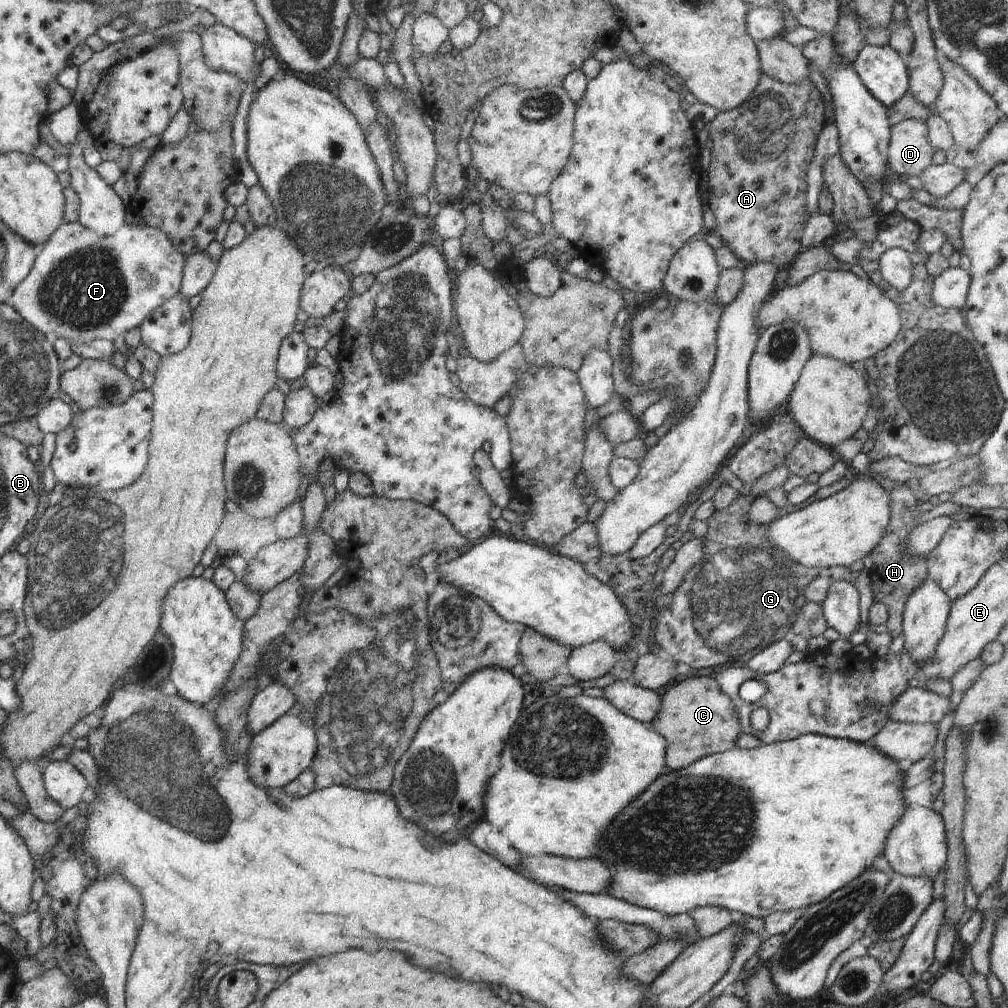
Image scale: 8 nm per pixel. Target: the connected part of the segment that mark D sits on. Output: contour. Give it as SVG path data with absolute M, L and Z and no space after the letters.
M916 119L899 122L891 128L887 161L894 178L920 177L932 165L934 150L928 134L926 123Z

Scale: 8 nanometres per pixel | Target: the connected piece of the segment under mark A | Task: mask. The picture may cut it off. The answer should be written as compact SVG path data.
M762 72L754 92L734 110L718 113L709 122L711 163L708 175L708 206L716 219L711 233L717 235L733 254L749 263L768 261L778 268L790 266L800 252L806 214L806 171L814 156L818 135L825 126L825 105L821 92L810 80L795 85Z

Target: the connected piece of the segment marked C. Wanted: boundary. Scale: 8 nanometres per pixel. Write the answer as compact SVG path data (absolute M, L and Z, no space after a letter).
M699 676L670 683L660 692L662 706L652 728L670 745L665 756L667 771L677 771L716 753L723 753L735 747L741 735L737 708L724 694L716 679Z

